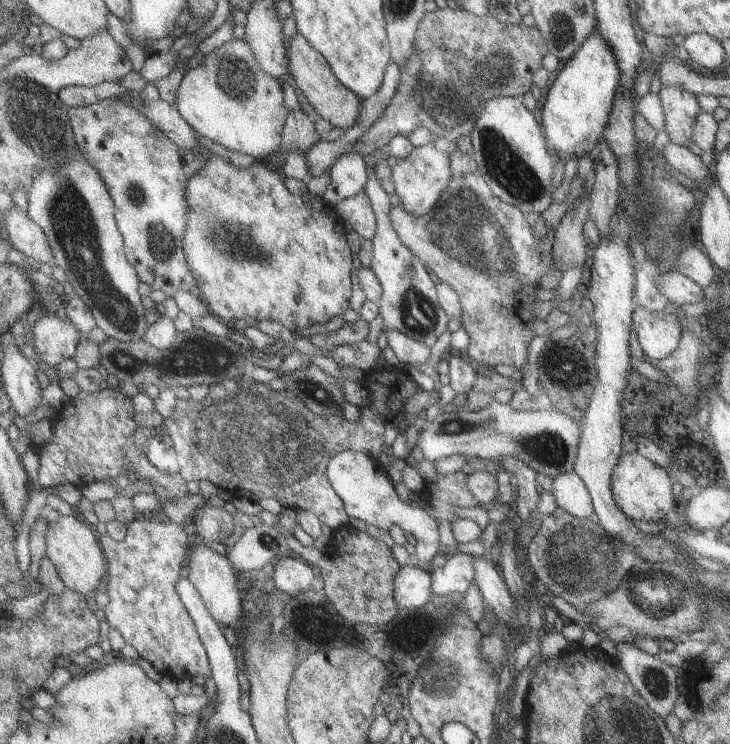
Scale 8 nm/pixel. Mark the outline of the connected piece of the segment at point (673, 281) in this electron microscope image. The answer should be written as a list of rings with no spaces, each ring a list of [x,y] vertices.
[[[668,270],[668,272],[658,274],[656,287],[660,290],[662,296],[677,304],[678,307],[704,303],[704,298],[707,298],[704,290],[698,284],[675,270]]]

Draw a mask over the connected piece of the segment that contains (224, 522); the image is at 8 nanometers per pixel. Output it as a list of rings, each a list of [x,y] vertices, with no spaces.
[[[211,504],[204,505],[195,514],[196,526],[202,540],[218,548],[229,546],[236,524],[234,524],[234,514],[231,510],[220,508]]]

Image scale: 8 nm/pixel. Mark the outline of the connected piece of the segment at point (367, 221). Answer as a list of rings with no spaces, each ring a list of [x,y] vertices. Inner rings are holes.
[[[366,192],[338,202],[335,208],[341,218],[365,240],[376,238],[379,221],[372,206],[372,200]]]

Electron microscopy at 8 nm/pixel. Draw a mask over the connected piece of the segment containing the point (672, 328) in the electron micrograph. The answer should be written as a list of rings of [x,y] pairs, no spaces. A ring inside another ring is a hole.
[[[636,307],[631,327],[650,362],[658,362],[674,352],[682,336],[677,315],[668,312],[652,313]]]

